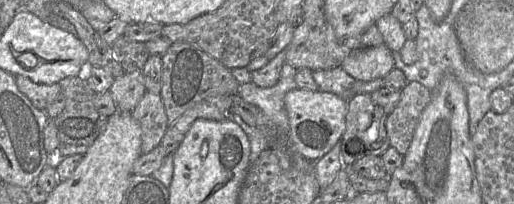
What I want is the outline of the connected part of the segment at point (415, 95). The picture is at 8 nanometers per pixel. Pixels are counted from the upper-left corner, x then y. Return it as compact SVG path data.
M417 81L408 82L401 89L396 108L385 120L389 143L404 155L412 142L420 116L429 104L432 92Z

